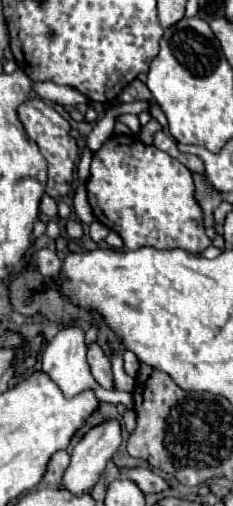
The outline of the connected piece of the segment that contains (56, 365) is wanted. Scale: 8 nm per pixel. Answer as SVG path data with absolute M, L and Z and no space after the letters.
M67 326L67 328L59 330L57 336L43 350L43 366L41 366L41 370L51 376L51 380L63 390L63 394L67 398L73 398L73 396L81 394L83 390L91 388L91 390L95 390L99 400L103 400L103 402L121 402L121 404L125 404L127 410L133 410L133 398L131 398L129 392L119 392L119 390L117 392L109 392L109 390L103 390L95 382L95 378L89 372L89 364L87 364L85 352L87 352L87 346L85 346L85 332L83 332L83 328Z

